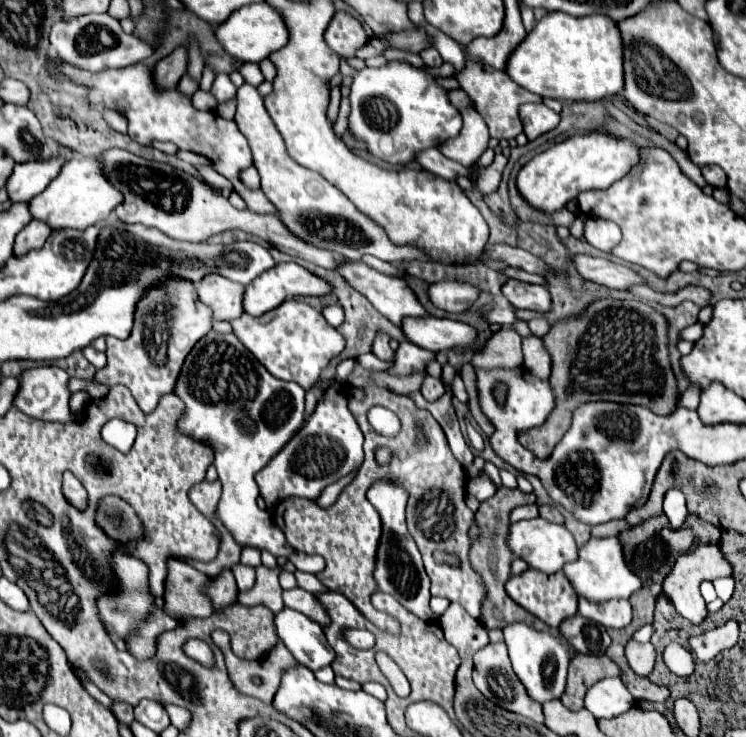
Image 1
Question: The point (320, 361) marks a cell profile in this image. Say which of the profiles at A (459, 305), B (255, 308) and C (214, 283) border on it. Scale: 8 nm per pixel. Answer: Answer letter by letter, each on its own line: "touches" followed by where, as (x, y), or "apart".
A: apart
B: touches (280, 304)
C: touches (237, 317)

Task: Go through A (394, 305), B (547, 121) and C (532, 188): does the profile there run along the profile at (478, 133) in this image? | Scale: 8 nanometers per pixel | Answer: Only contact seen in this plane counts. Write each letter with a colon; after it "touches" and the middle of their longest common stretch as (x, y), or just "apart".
A: apart
B: apart
C: apart

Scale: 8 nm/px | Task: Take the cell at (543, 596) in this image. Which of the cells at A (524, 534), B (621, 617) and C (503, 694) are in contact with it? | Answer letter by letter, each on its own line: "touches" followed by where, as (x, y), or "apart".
A: touches (544, 572)
B: touches (577, 604)
C: apart

